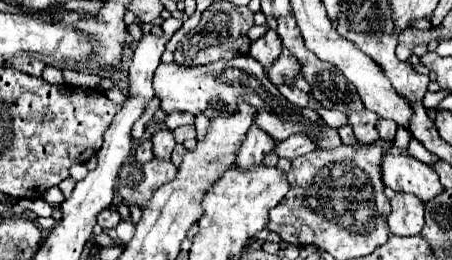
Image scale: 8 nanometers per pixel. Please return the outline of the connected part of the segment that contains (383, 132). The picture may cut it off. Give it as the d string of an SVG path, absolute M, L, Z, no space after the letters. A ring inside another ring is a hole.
M379 120L377 130L379 130L379 136L381 136L383 140L395 140L397 124L395 124L393 120Z

